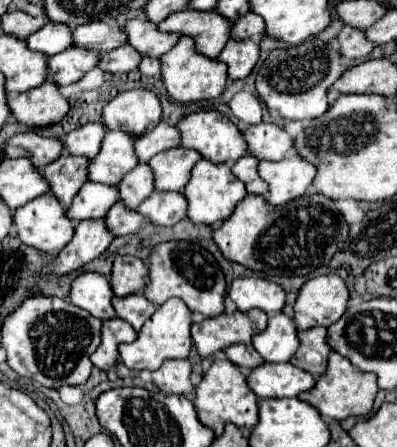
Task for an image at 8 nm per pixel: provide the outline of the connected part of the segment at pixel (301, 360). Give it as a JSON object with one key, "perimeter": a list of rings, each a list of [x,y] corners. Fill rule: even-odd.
{"perimeter":[[[314,327],[308,331],[300,331],[300,349],[292,357],[292,365],[308,371],[314,377],[322,377],[326,373],[326,359],[332,351],[326,337],[326,327]]]}

